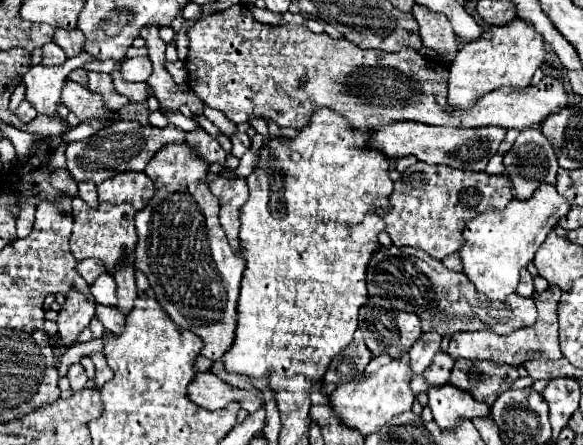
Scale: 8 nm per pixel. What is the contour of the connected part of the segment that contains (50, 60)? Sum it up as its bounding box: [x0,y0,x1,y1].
[42,43,66,65]

